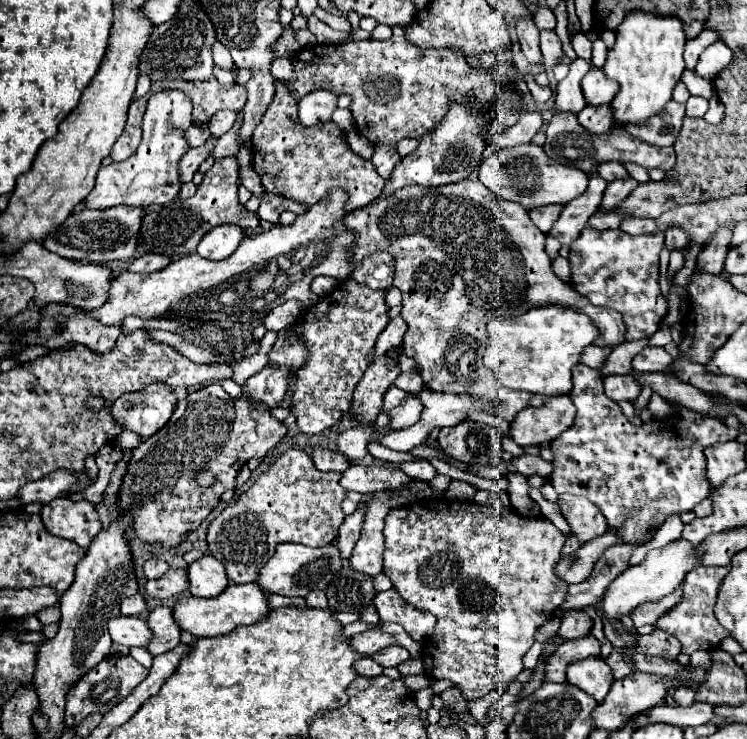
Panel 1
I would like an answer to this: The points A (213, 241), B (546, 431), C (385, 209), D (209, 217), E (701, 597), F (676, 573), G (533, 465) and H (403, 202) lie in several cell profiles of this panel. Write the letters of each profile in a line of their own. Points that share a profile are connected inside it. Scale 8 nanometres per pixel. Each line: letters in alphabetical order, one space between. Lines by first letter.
A
B
C H
D
E
F
G

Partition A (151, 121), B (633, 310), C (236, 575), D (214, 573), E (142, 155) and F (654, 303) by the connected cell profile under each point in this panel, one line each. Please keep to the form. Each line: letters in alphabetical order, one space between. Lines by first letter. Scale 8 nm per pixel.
A E
B F
C
D

